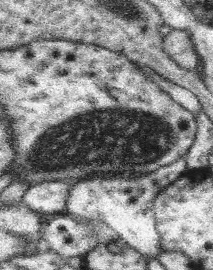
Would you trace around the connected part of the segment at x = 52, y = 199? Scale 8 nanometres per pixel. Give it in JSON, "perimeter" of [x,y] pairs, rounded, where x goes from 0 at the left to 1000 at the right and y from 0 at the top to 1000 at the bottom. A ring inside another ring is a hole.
{"perimeter":[[[333,667],[178,674],[122,704],[108,741],[174,793],[296,793],[315,774],[329,689]]]}

